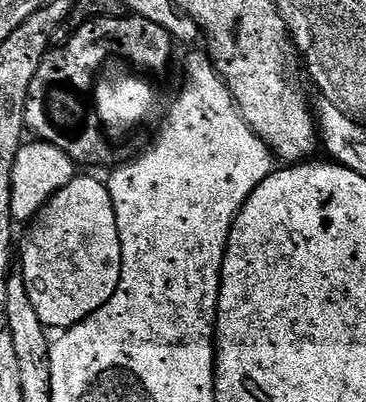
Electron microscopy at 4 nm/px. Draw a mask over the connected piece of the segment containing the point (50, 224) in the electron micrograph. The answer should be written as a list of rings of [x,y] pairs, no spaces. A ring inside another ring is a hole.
[[[78,175],[74,177],[71,183],[67,183],[67,187],[63,187],[63,191],[59,191],[50,199],[40,213],[33,218],[28,226],[29,234],[25,237],[25,246],[19,249],[19,272],[25,276],[27,283],[27,295],[31,295],[31,303],[35,306],[35,311],[39,315],[39,319],[45,324],[46,330],[64,331],[70,329],[73,325],[78,325],[80,321],[86,321],[91,314],[99,311],[99,307],[103,307],[111,299],[111,295],[115,295],[115,291],[119,287],[119,279],[121,278],[121,264],[123,263],[123,255],[121,254],[121,244],[119,243],[119,227],[115,223],[115,207],[111,203],[111,195],[109,194],[108,184],[104,180],[101,181],[97,177],[84,177]]]

